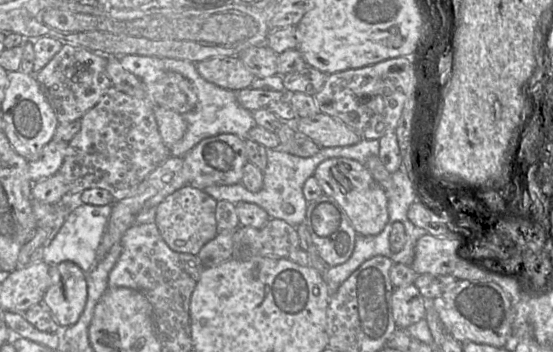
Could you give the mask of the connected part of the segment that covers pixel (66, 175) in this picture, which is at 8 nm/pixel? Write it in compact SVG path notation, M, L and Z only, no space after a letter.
M165 72L159 85L152 82L144 84L144 96L133 97L111 86L100 98L98 103L80 119L80 131L68 142L68 147L60 167L68 195L80 195L84 190L102 188L109 191L115 201L122 200L136 194L141 182L171 155L159 134L154 108L162 106L185 114L197 105L197 93L191 82L178 72Z

